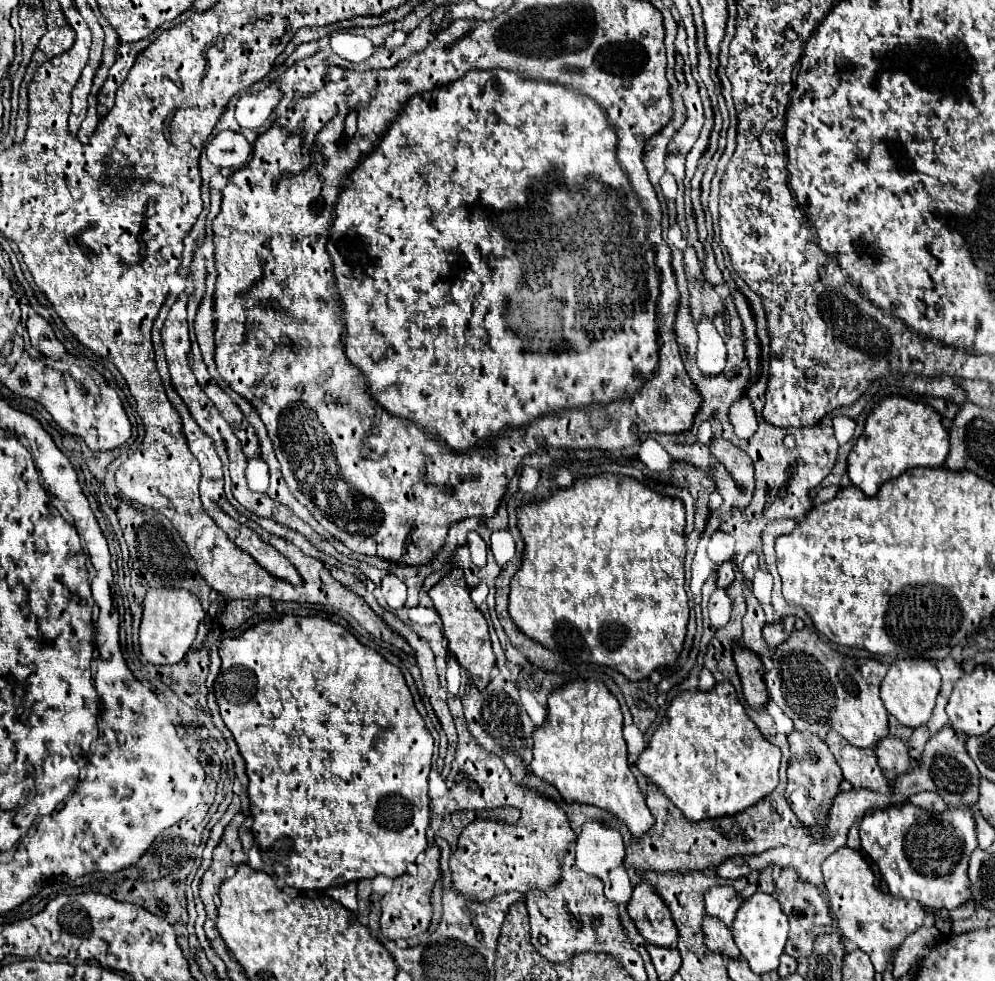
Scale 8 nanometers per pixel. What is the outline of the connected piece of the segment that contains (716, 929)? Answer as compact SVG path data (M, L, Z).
M705 915L701 927L703 927L703 941L709 951L727 957L739 957L739 949L735 949L735 941L731 941L731 931L723 925L723 921Z

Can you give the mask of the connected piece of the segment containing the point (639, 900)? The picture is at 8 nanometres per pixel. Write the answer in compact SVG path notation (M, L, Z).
M641 881L627 905L631 919L647 943L677 947L677 929L669 907L651 881Z

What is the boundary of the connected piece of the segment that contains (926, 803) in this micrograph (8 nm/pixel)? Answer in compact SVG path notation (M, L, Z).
M923 791L923 793L917 793L915 797L911 797L909 799L909 803L913 803L913 805L919 805L919 807L923 807L923 809L929 809L929 811L937 811L937 813L941 813L941 811L945 811L949 805L937 795L937 793L931 793L931 791Z

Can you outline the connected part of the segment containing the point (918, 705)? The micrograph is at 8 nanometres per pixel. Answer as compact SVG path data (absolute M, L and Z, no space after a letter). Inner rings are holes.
M895 659L881 683L881 701L893 717L897 717L903 725L915 729L919 725L927 725L927 721L931 719L939 687L941 675L931 659Z

